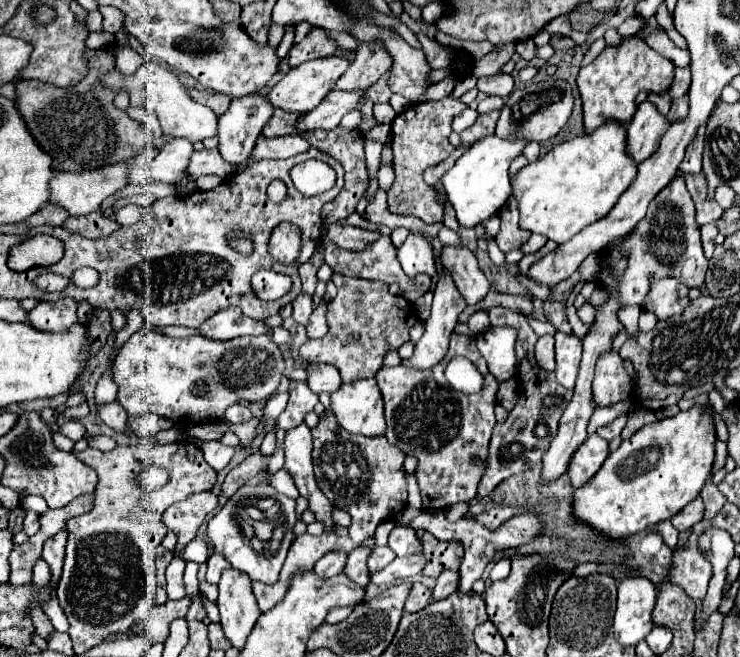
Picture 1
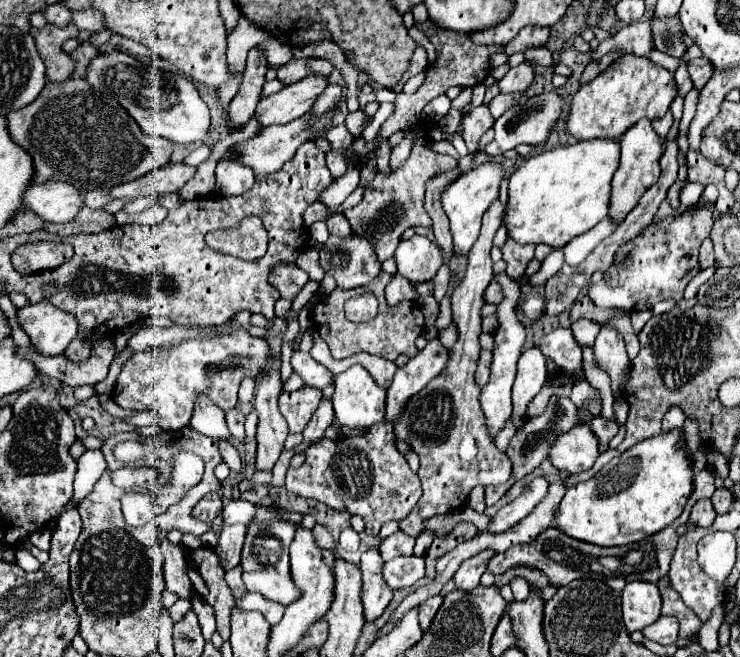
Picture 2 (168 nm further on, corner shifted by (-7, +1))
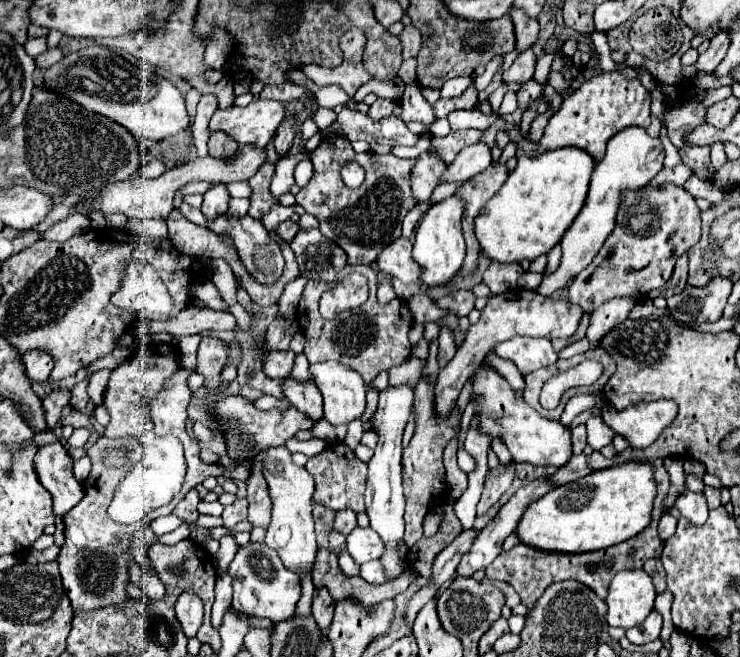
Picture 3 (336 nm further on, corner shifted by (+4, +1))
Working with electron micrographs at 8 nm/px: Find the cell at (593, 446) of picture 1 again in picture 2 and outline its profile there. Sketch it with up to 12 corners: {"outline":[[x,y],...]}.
{"outline":[[588,425],[556,441],[548,459],[568,475],[590,469],[600,441]]}

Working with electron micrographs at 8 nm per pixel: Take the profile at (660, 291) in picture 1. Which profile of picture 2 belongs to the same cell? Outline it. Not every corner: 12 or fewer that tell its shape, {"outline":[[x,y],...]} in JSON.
{"outline":[[710,207],[620,247],[588,297],[602,309],[680,301]]}

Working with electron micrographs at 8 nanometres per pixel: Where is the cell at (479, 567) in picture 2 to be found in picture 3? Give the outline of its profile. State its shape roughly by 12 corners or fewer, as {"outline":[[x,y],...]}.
{"outline":[[547,477],[523,485],[463,555],[471,577],[501,553],[527,505],[555,489]]}

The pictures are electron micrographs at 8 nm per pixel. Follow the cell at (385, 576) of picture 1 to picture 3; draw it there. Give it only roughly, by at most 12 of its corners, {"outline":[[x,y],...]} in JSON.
{"outline":[[379,561],[361,565],[359,573],[367,583],[385,583]]}

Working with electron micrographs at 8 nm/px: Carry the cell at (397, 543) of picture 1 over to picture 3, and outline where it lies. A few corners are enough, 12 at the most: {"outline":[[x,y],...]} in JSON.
{"outline":[[355,527],[347,549],[355,563],[379,559],[383,543],[371,527]]}

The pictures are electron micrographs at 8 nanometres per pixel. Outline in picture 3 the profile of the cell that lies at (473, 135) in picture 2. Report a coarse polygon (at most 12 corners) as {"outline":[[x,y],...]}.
{"outline":[[477,129],[433,137],[431,149],[449,165],[461,147],[477,143]]}

